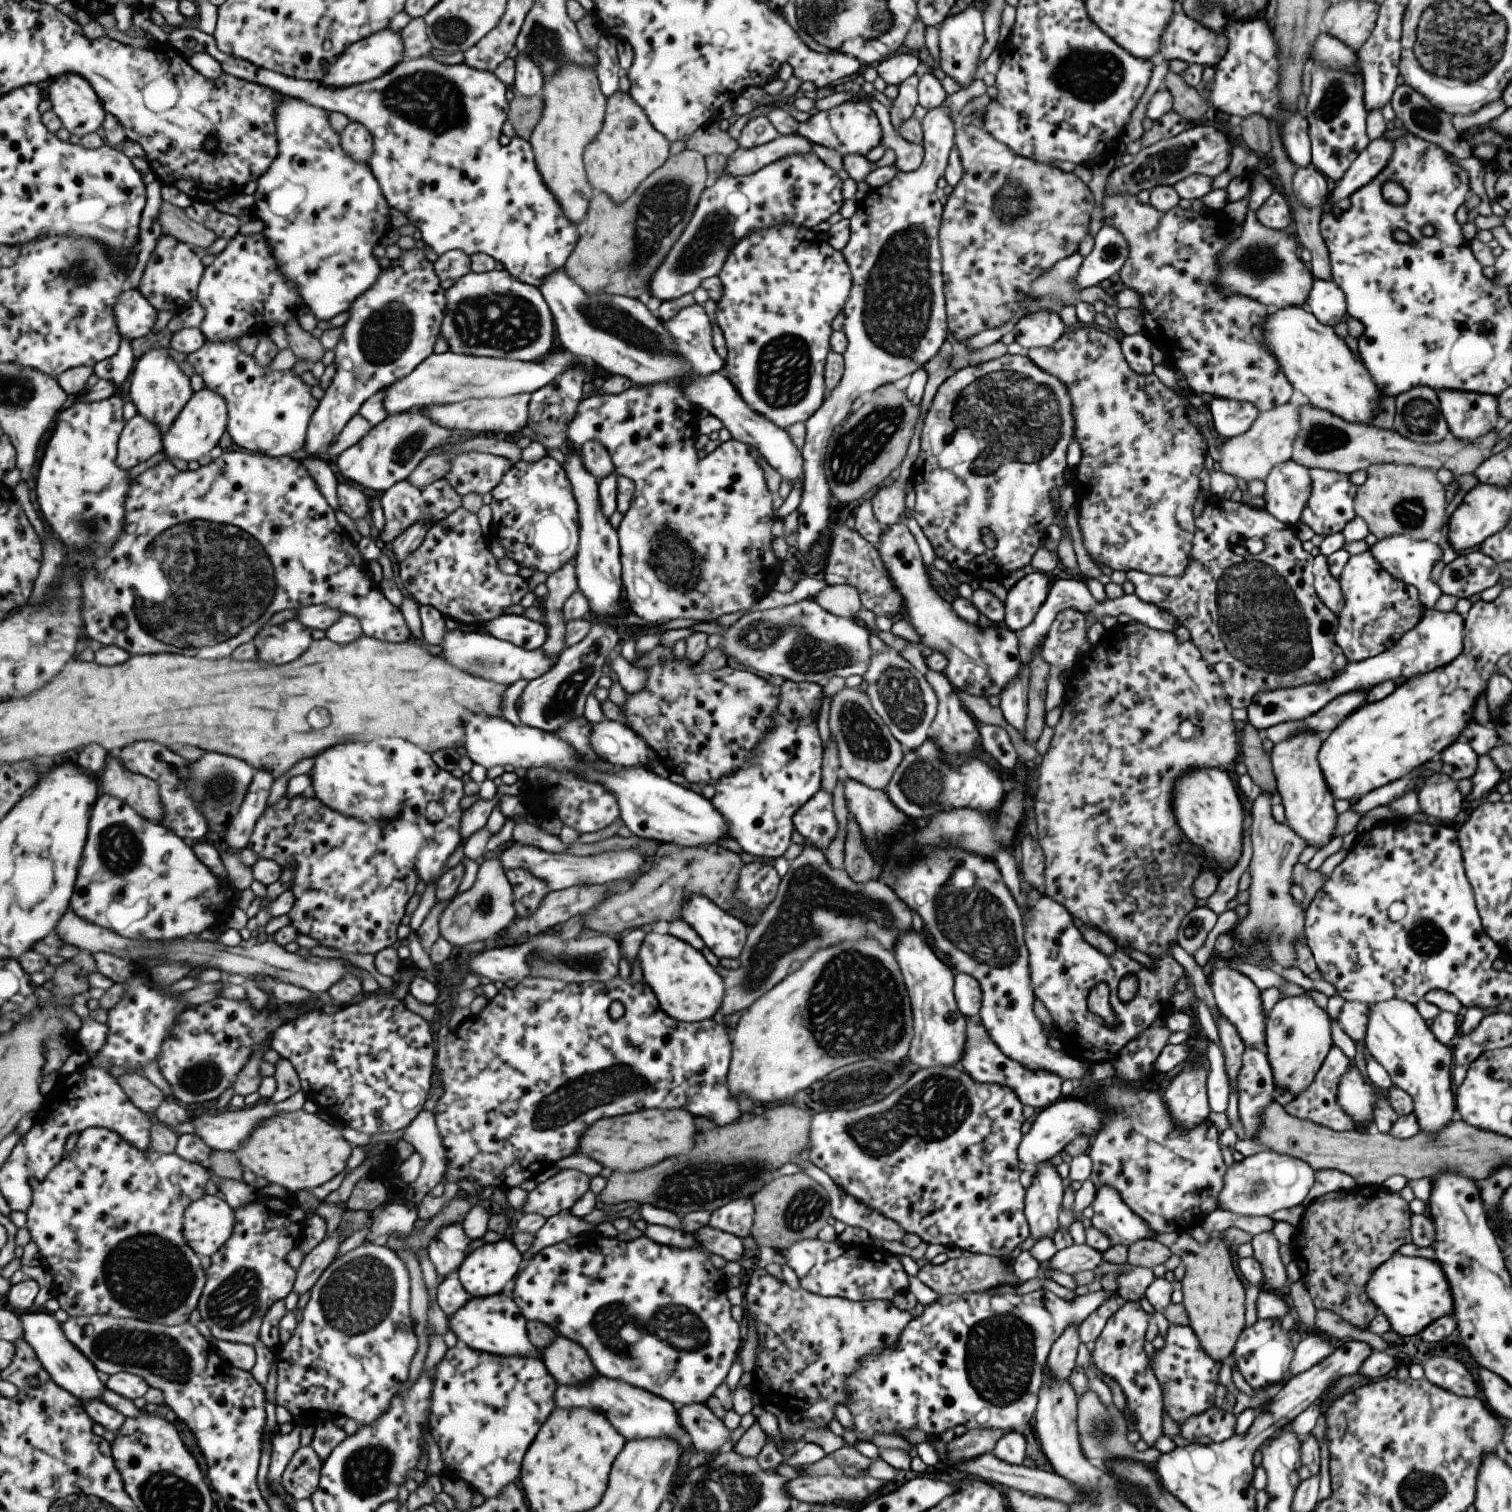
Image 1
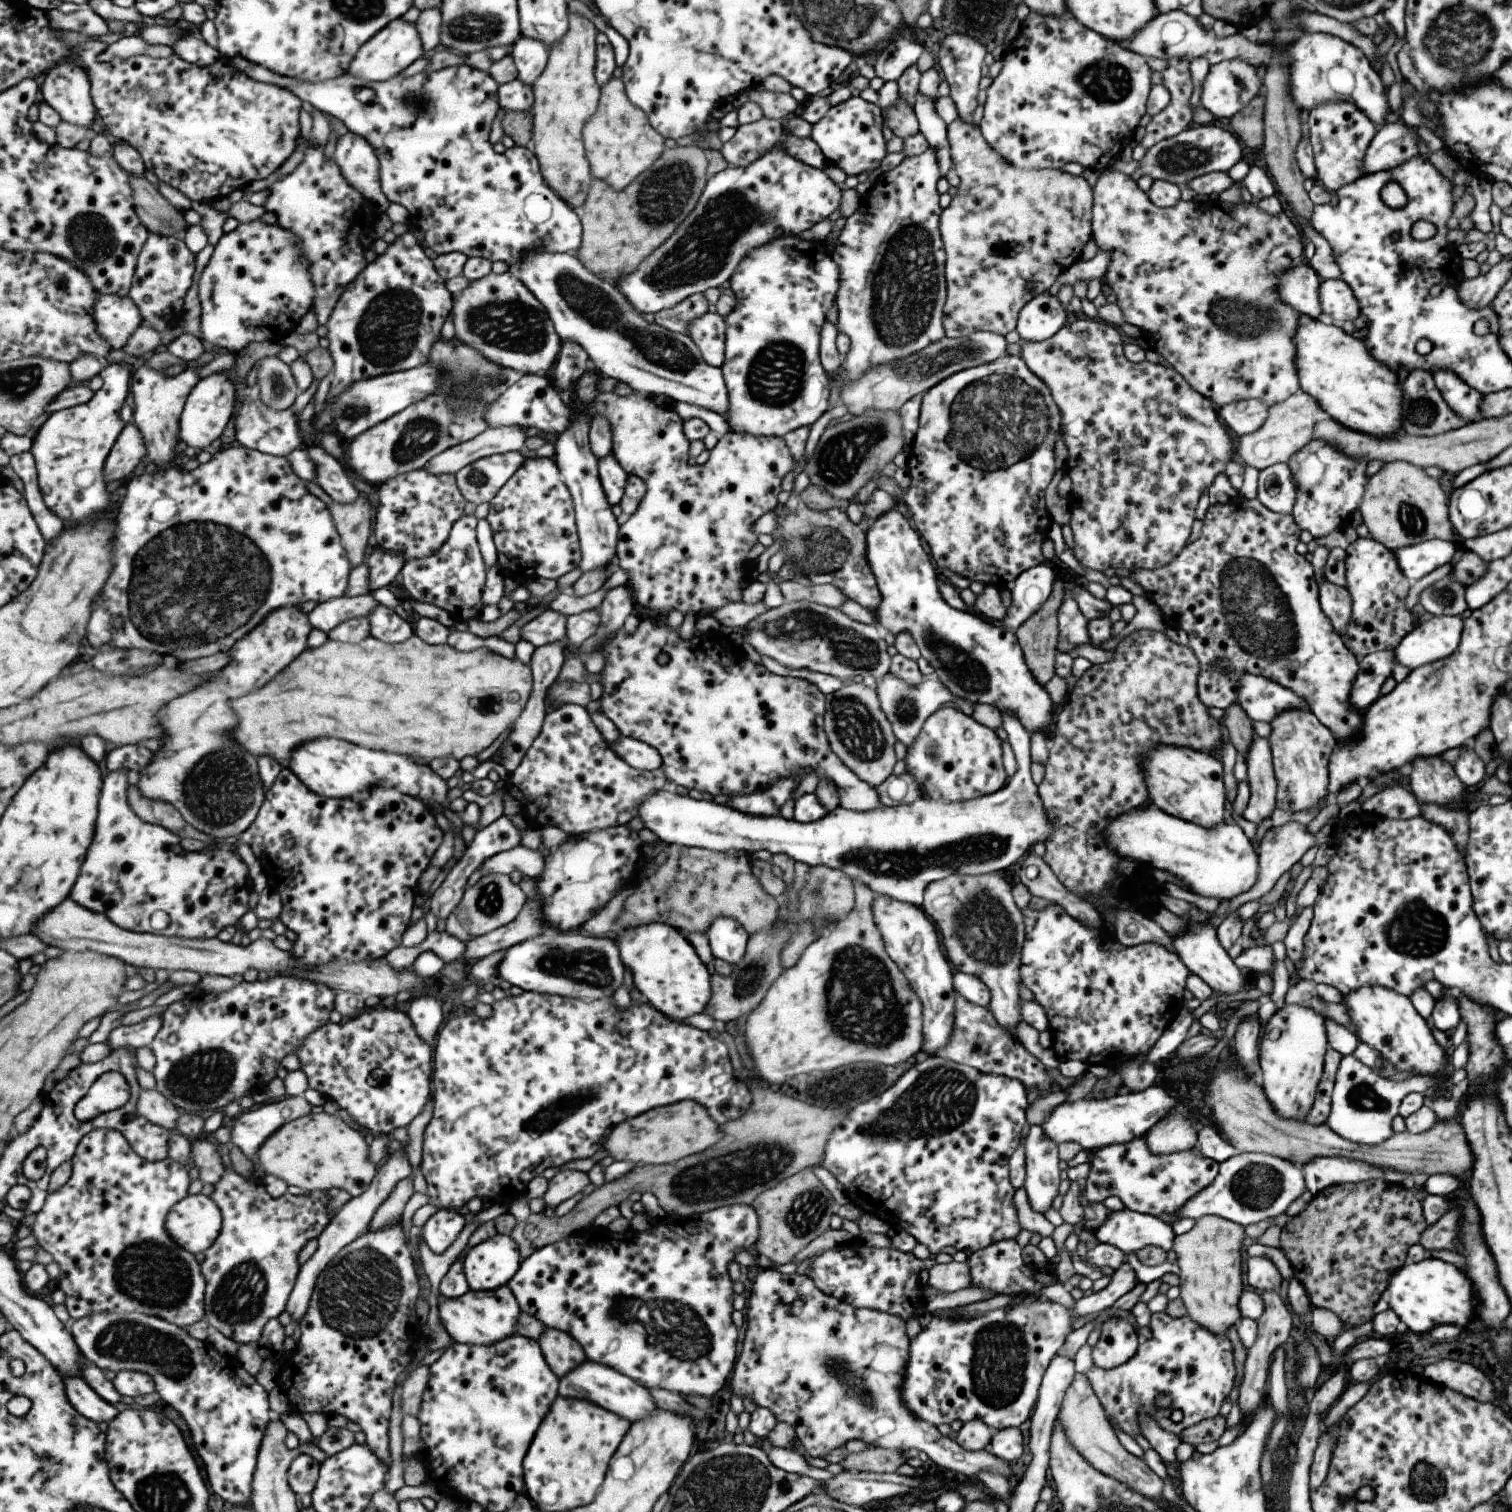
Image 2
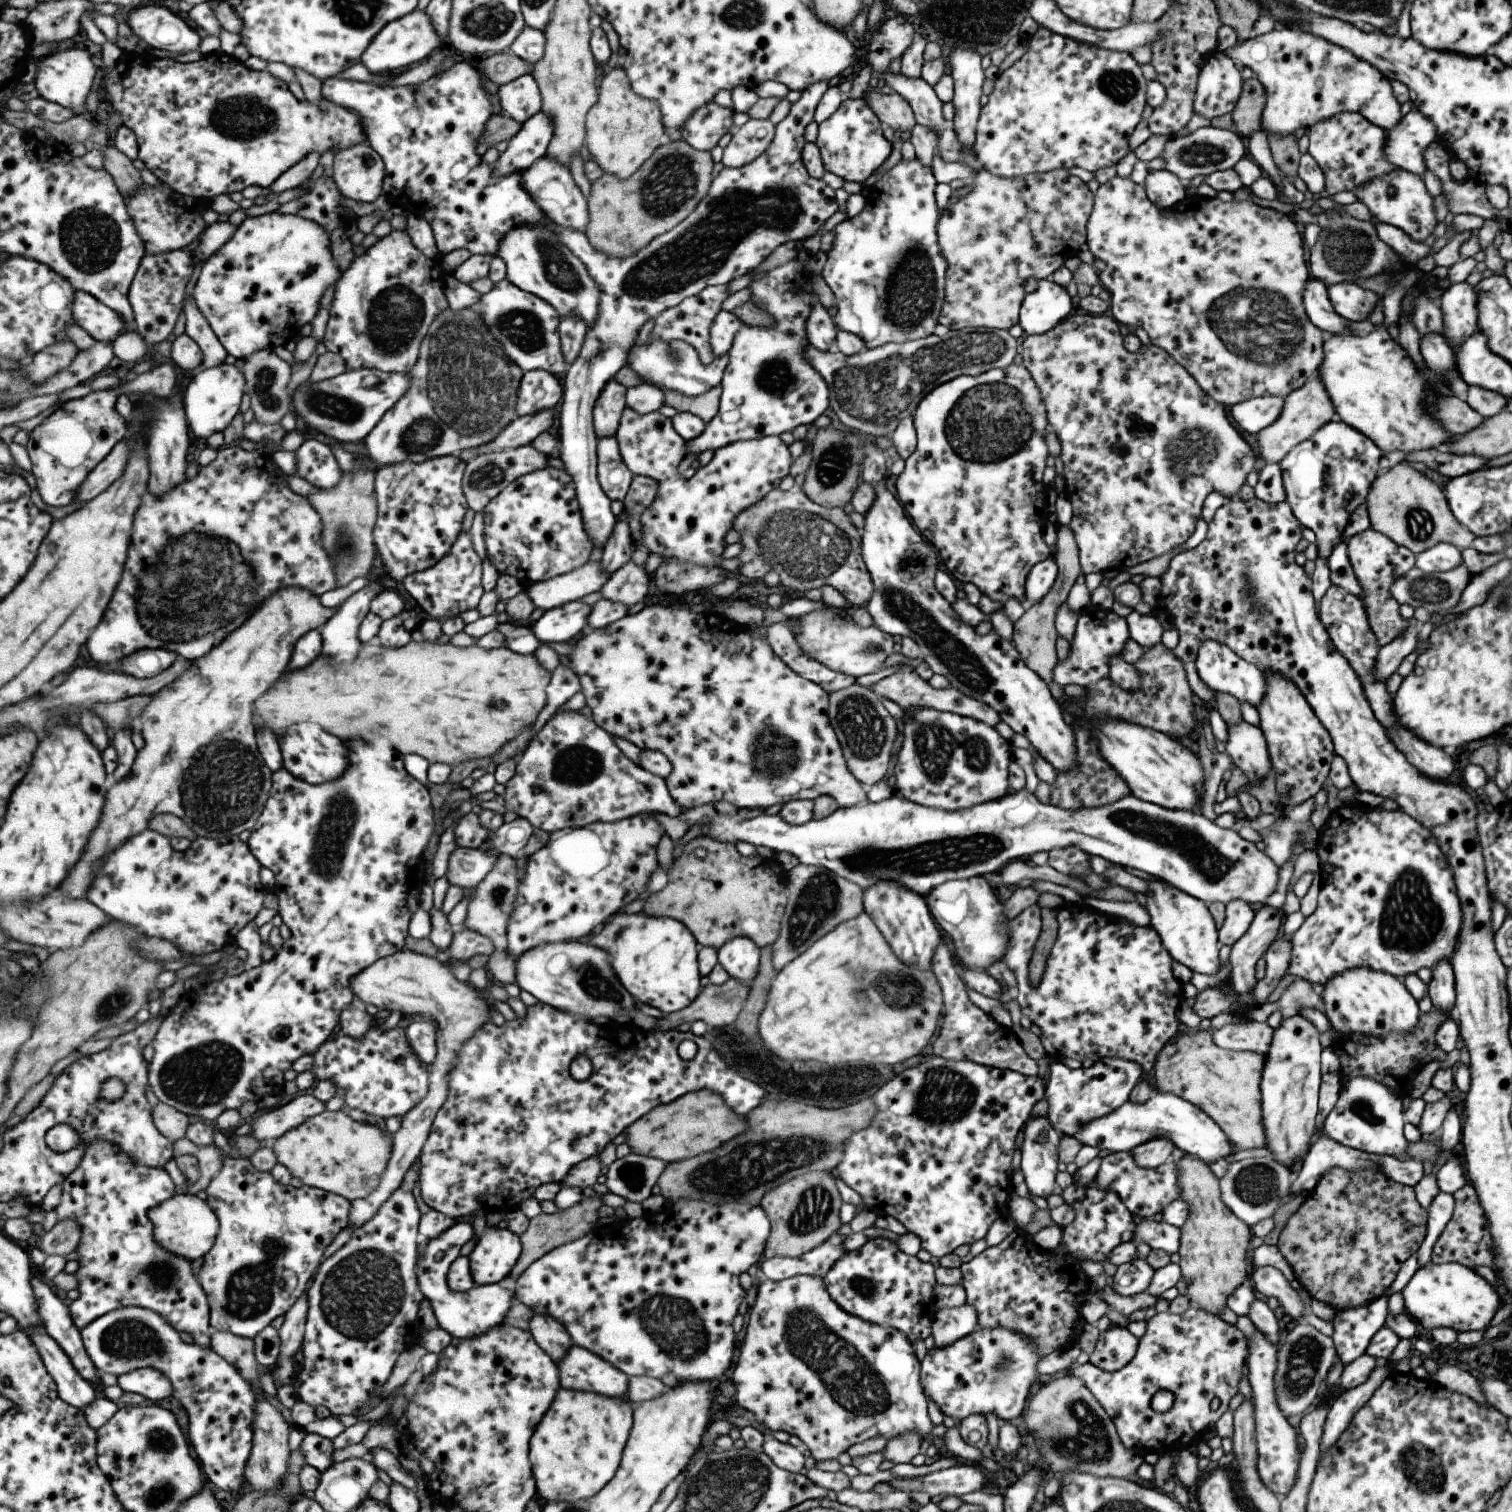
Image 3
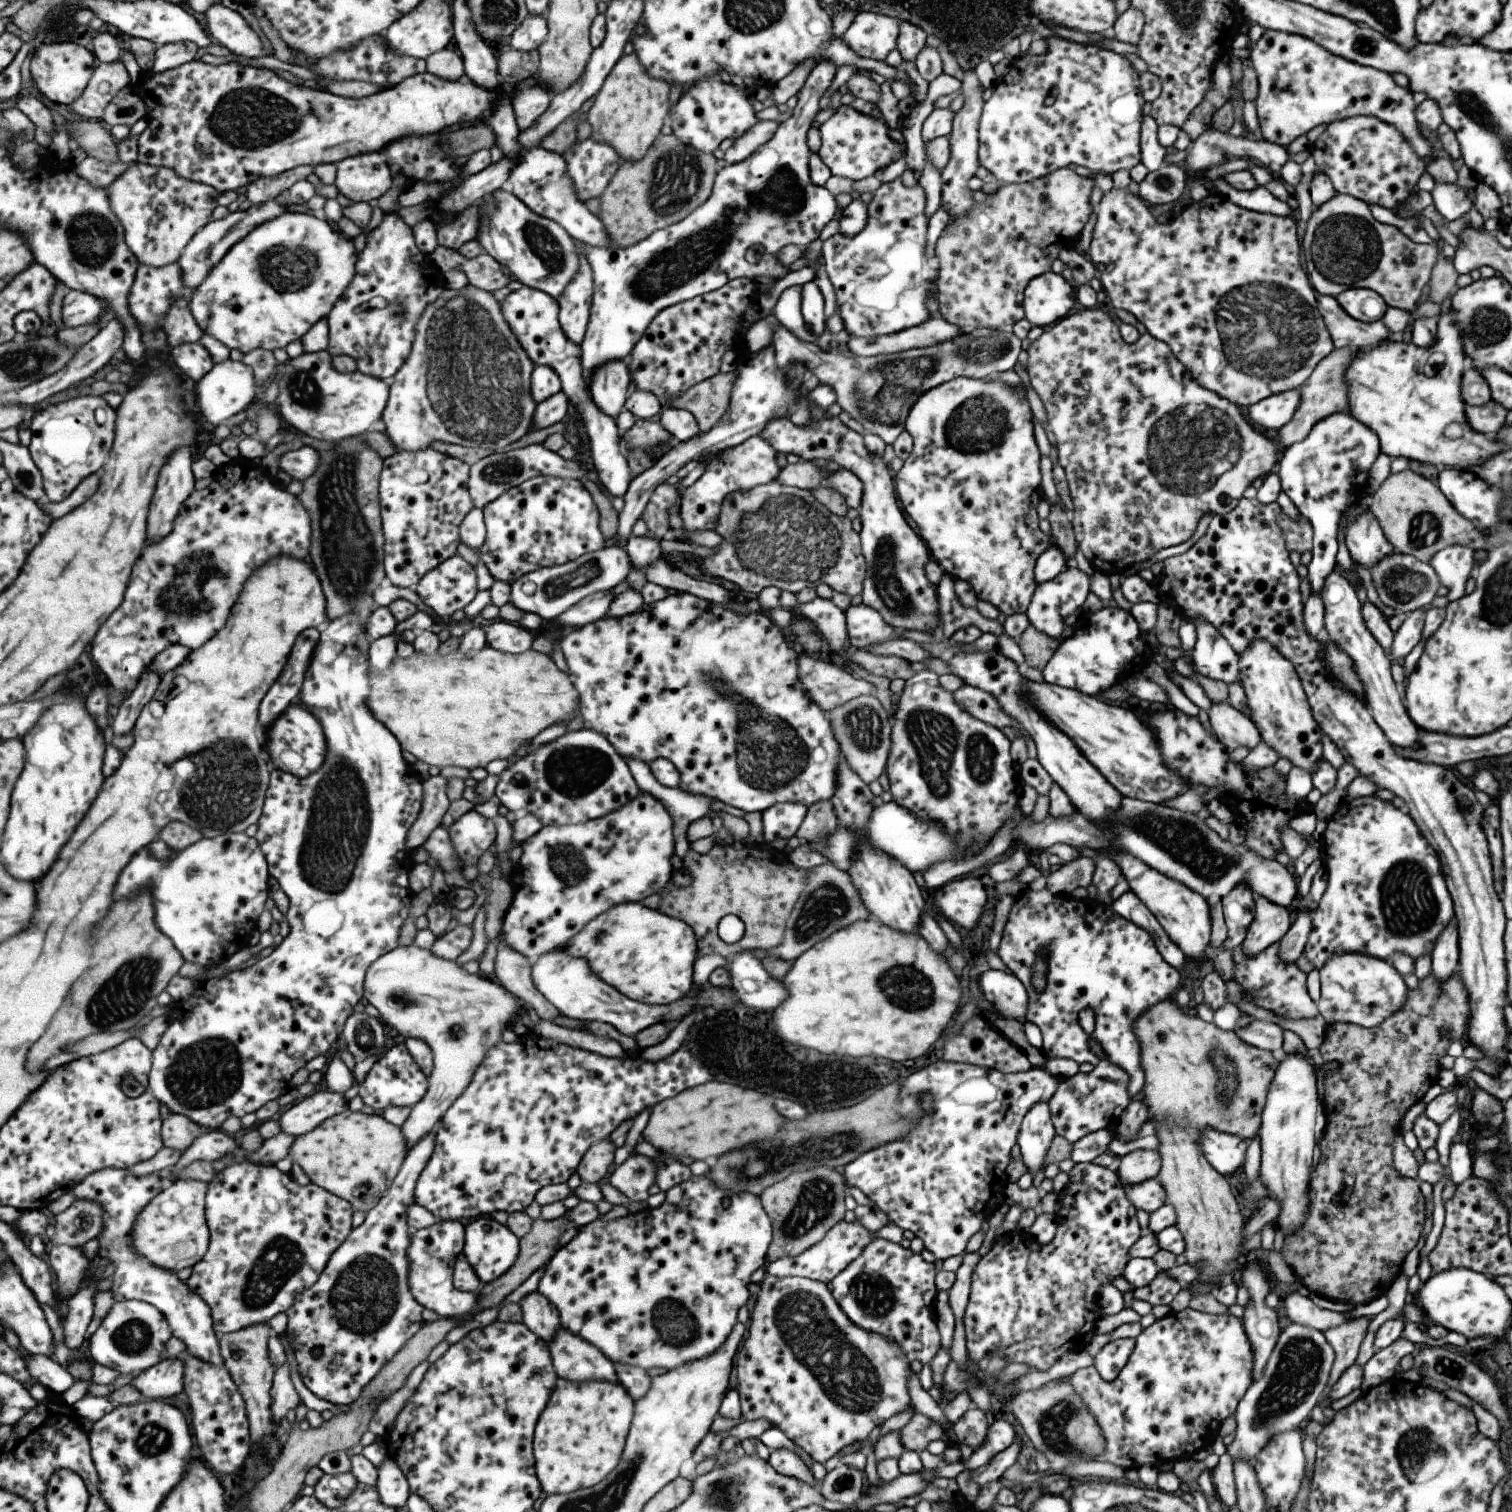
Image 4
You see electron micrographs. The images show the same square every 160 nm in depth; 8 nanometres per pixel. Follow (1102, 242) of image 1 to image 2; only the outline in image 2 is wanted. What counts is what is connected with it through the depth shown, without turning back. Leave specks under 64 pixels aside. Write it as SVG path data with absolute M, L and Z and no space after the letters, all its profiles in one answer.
M1097 251L1095 256L1090 260L1074 262L1067 270L1059 274L1055 282L1048 288L1047 292L1050 295L1056 296L1059 286L1062 284L1072 286L1077 280L1084 280L1086 283L1088 280L1091 280L1091 278L1101 280L1104 270L1107 268L1107 263L1109 262L1108 254L1109 253L1104 253L1103 251Z

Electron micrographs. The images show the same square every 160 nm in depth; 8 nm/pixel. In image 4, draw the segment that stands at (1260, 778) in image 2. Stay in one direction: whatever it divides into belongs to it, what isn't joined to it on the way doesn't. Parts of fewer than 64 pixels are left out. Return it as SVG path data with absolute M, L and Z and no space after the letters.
M1227 700L1210 703L1206 712L1212 733L1226 746L1230 753L1237 745L1246 745L1250 750L1261 740L1259 731L1248 716L1234 709Z

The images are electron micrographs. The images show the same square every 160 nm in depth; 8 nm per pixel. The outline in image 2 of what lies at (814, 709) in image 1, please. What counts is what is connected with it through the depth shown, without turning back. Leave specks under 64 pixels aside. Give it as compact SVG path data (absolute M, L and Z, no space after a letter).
M781 779L775 784L772 784L766 789L761 789L760 791L755 791L754 793L748 795L731 795L729 807L732 809L741 811L742 813L759 815L759 816L773 816L779 815L779 807L789 799L795 800L791 797L792 792L797 787L795 781L791 779Z

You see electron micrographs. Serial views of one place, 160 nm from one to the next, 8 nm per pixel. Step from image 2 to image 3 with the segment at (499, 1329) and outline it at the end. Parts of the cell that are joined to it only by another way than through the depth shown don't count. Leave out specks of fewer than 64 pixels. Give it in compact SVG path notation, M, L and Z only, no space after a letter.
M457 1220L449 1230L428 1241L418 1262L418 1281L423 1294L430 1302L439 1326L448 1330L454 1338L460 1339L478 1337L489 1329L498 1327L505 1322L506 1314L517 1302L515 1293L501 1288L497 1283L478 1285L465 1292L452 1290L448 1282L451 1265L460 1257L463 1244L471 1242L471 1238L473 1238L471 1220L468 1223Z

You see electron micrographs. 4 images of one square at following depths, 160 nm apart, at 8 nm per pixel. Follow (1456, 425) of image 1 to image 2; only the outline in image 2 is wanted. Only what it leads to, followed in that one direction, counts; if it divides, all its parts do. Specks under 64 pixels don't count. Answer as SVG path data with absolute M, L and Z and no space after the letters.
M1435 369L1432 379L1443 400L1456 415L1468 422L1479 419L1478 406L1482 397L1480 392L1467 386L1451 370Z

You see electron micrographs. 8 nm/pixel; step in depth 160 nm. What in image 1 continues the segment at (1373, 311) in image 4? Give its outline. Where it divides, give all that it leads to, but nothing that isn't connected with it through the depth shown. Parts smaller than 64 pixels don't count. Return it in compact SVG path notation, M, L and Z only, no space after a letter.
M1315 279L1306 301L1300 307L1324 325L1333 327L1347 319L1345 295L1332 279Z

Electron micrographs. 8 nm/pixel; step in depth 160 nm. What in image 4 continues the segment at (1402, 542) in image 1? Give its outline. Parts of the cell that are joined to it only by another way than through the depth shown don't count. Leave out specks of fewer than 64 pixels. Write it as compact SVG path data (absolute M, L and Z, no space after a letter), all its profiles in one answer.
M1451 545L1436 552L1428 562L1440 584L1447 588L1446 597L1449 601L1465 594L1465 582L1471 576L1469 571L1474 563L1473 552L1471 547Z

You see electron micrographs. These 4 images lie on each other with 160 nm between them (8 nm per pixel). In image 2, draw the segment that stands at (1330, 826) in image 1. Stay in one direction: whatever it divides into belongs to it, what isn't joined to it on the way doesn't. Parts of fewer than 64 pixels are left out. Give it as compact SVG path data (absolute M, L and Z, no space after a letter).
M1287 709L1272 718L1267 736L1276 780L1274 808L1297 812L1315 806L1325 797L1328 785L1328 758L1337 746L1332 732L1309 709Z

